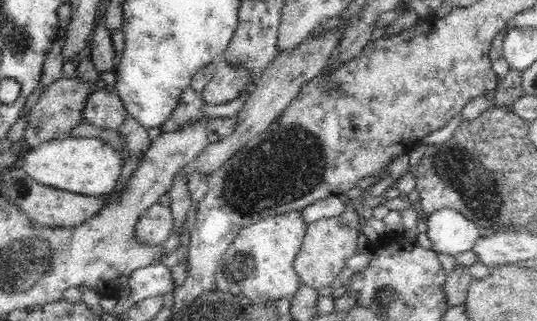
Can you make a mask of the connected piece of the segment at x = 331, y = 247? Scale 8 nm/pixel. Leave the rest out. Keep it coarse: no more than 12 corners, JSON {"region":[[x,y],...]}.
{"region":[[359,212],[307,226],[294,260],[302,284],[332,284],[354,255]]}

